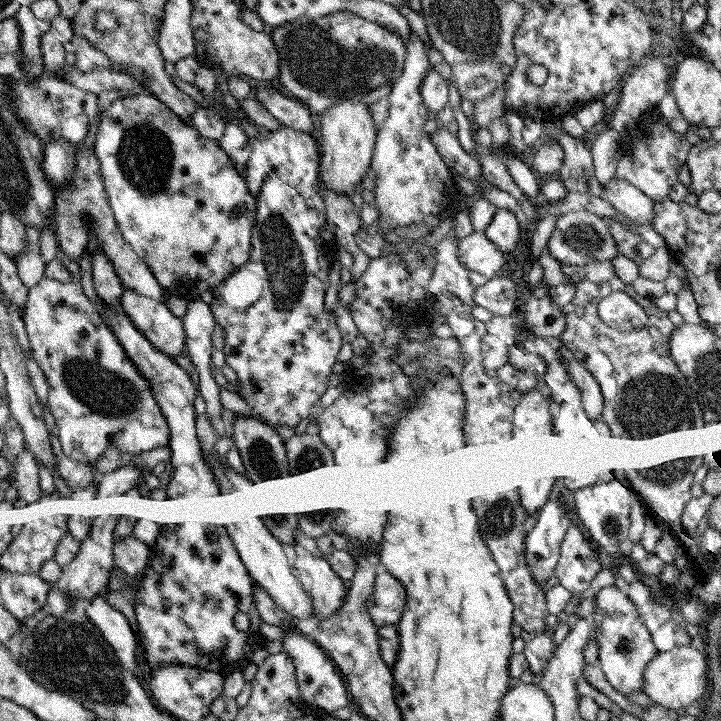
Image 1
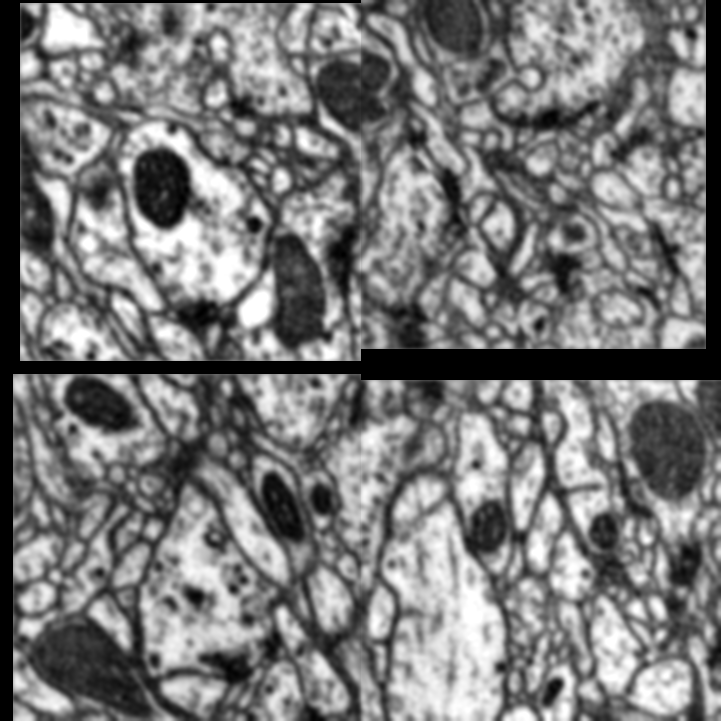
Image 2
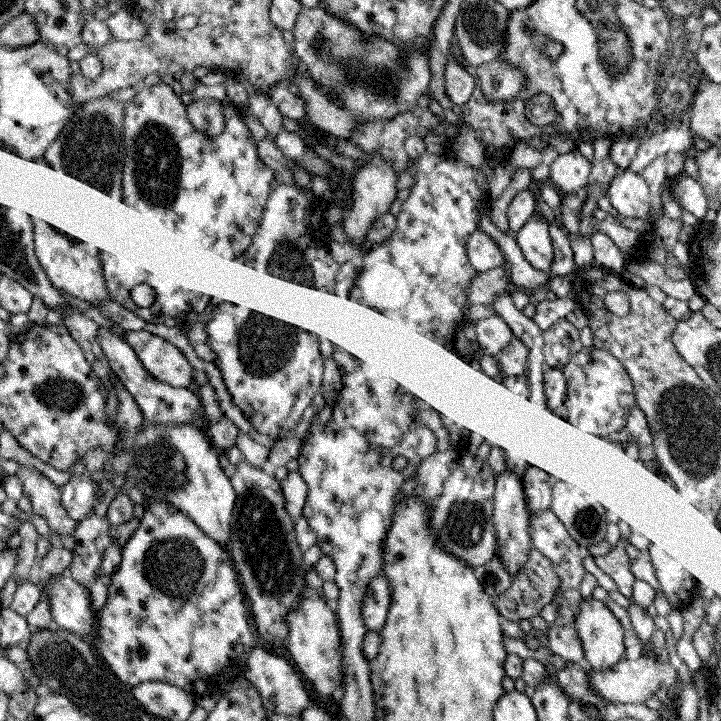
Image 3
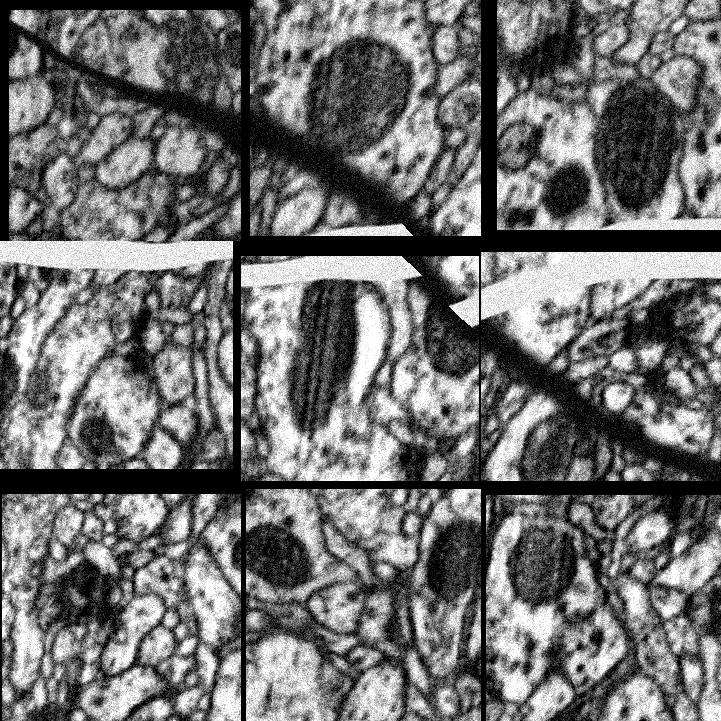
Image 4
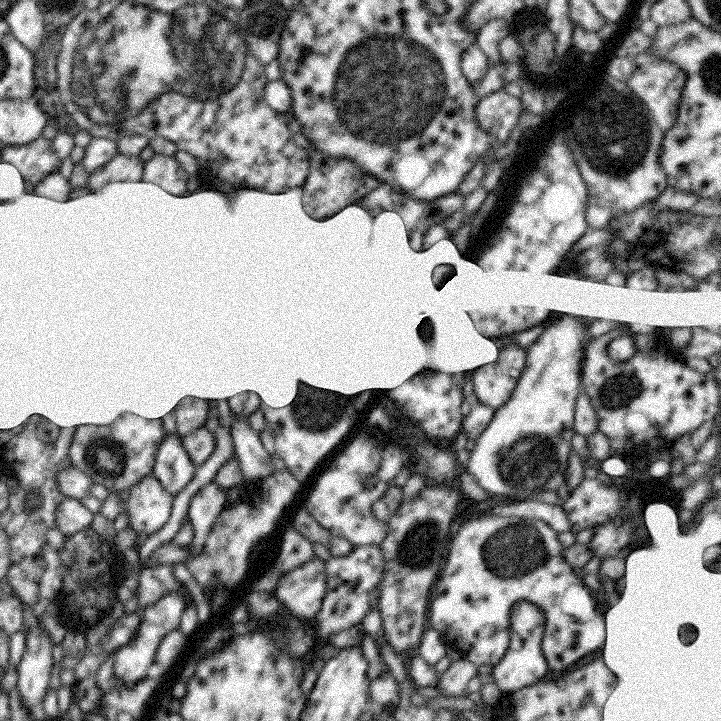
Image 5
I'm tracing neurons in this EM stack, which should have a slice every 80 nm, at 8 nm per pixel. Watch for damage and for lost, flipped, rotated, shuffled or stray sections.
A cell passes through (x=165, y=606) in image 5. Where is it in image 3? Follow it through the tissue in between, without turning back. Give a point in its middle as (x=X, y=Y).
(x=601, y=634)

